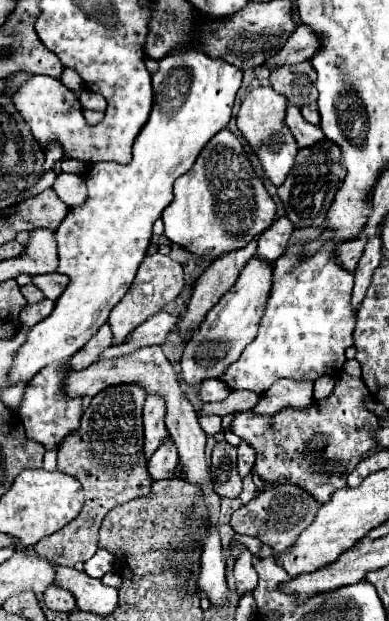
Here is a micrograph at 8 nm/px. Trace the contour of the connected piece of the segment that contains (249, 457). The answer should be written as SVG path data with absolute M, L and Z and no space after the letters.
M241 442L241 444L239 444L239 456L237 456L237 468L239 468L239 474L241 474L241 476L251 474L253 462L255 462L255 450L253 450L247 442Z

